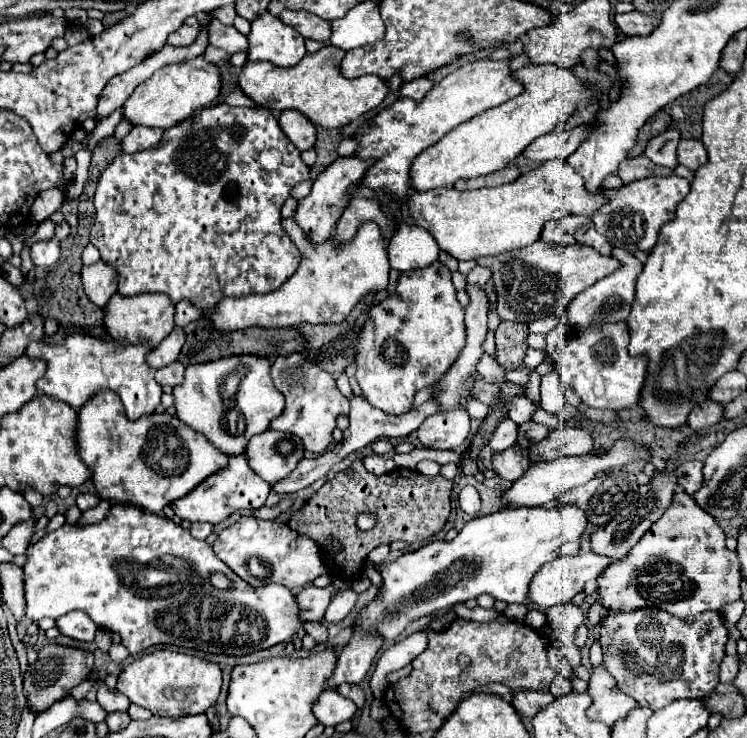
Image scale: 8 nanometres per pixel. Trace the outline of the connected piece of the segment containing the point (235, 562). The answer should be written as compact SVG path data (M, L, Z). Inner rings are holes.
M241 516L235 524L225 528L217 536L213 550L237 576L241 576L253 587L260 587L265 582L273 582L273 584L287 586L289 590L295 590L305 584L311 584L321 574L329 574L321 548L317 548L317 544L309 536L303 536L291 530L287 522L277 522L277 520L265 522L255 516ZM251 556L257 556L265 566L269 566L269 576L265 578L265 581L248 572L247 560Z

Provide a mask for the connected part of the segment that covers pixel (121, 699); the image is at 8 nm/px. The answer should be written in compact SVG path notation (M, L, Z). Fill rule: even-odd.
M99 684L97 688L97 702L105 712L127 712L127 708L131 706L127 696L121 696L117 690L111 690L105 684Z

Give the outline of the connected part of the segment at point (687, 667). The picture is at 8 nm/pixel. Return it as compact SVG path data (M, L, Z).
M649 608L649 610L639 610L639 612L613 612L613 616L607 614L607 618L603 618L601 622L601 634L599 634L599 640L601 640L601 648L603 648L603 664L609 668L611 676L617 680L617 684L621 686L621 692L633 696L639 706L647 706L651 710L659 710L675 700L681 700L681 698L693 698L693 700L699 700L703 696L707 696L709 692L715 690L715 686L719 684L719 664L721 660L725 658L725 640L729 638L729 632L727 628L721 624L721 616L717 612L703 612L699 616L697 622L689 622L689 620L677 620L677 616L671 616L669 612L657 612L655 608Z

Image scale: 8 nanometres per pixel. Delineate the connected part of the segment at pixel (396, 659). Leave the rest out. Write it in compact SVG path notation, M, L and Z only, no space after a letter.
M415 632L407 636L405 640L399 640L391 646L385 648L381 658L377 660L377 666L370 680L370 687L376 699L382 699L389 687L389 682L385 680L389 672L399 670L407 666L415 656L419 656L427 648L427 634L425 632Z

